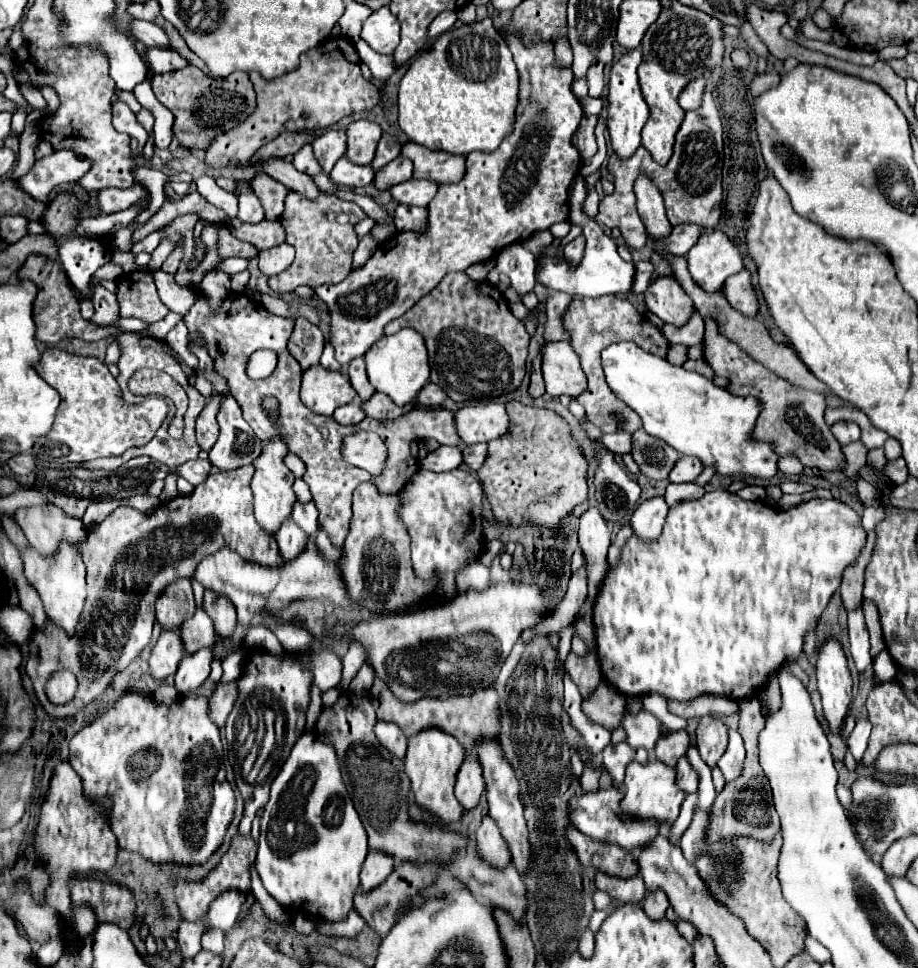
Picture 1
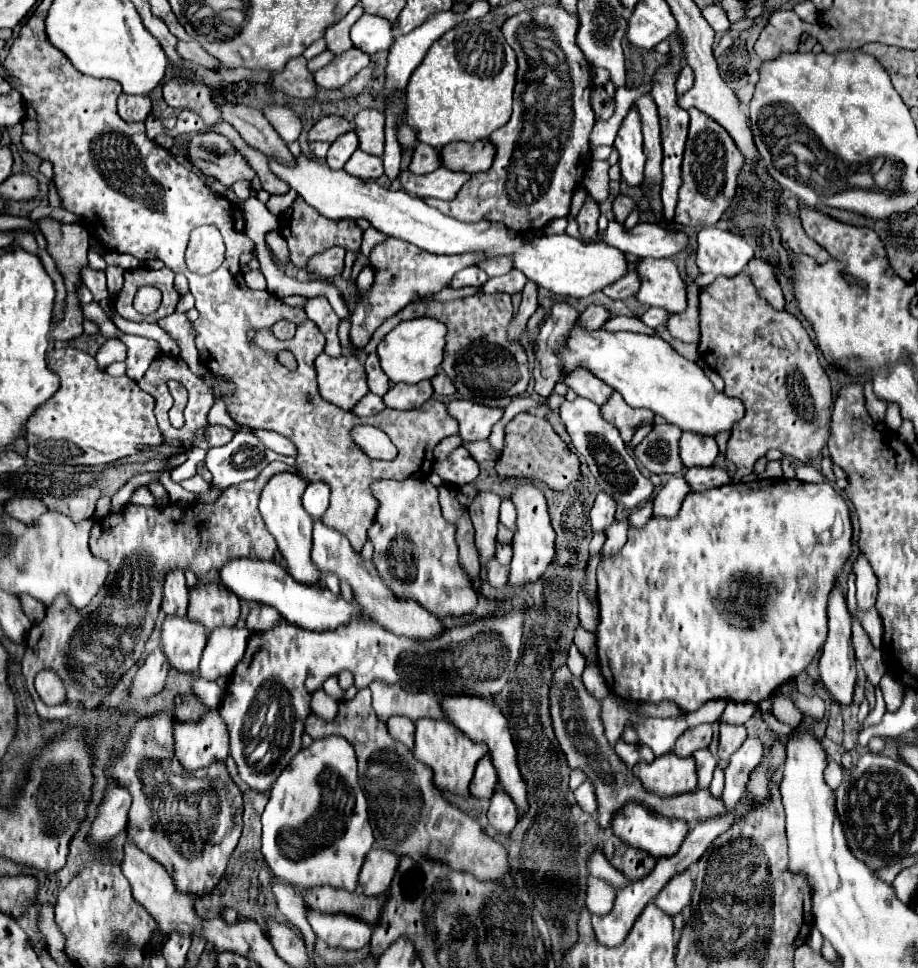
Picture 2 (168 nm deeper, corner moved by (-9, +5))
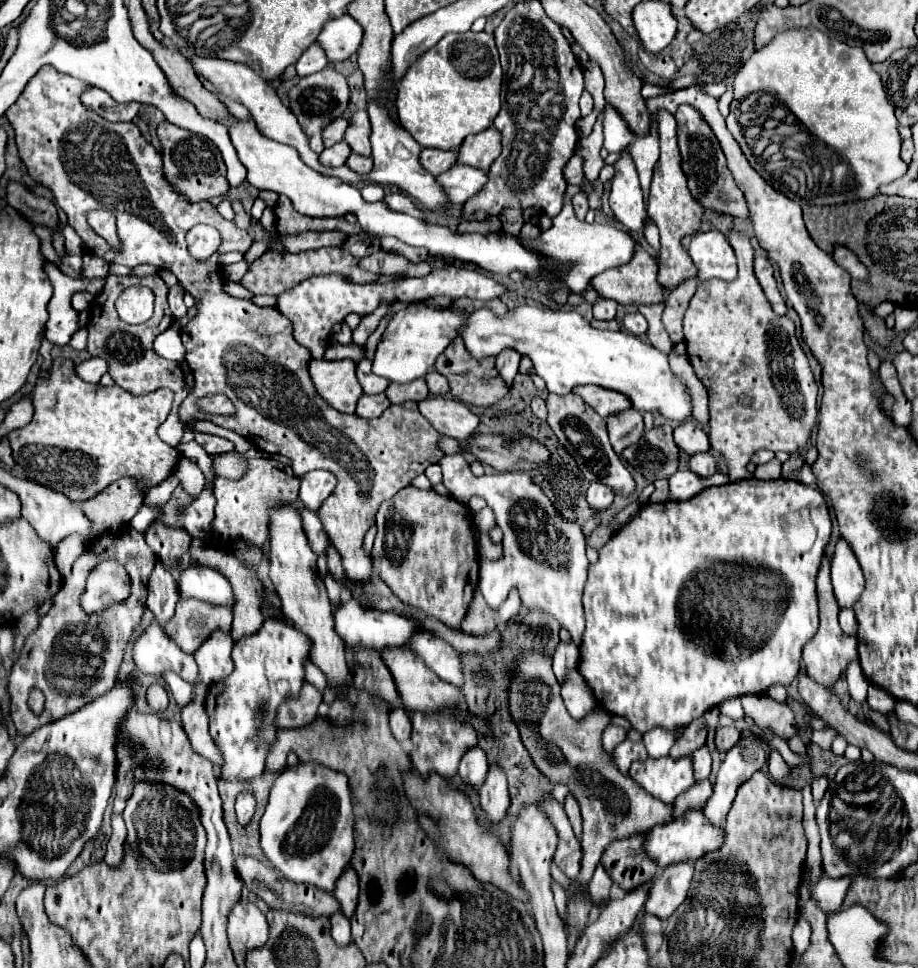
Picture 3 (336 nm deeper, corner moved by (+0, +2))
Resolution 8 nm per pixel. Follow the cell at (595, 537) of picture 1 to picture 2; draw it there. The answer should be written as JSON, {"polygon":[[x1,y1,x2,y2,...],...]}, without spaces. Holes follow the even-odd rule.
{"polygon":[[598,493,594,507,590,511,590,521,592,521,592,529,604,533,612,523,614,523,614,513,616,513,616,503,612,497,608,497,606,493]]}

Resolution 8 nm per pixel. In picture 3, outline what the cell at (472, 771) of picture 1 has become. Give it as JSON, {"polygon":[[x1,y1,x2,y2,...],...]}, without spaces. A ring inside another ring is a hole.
{"polygon":[[473,746,471,750,467,750,467,754,463,754,461,762,459,762,459,776,465,784,471,786,481,786,483,778,487,776,489,764,485,758,485,752,479,746]]}

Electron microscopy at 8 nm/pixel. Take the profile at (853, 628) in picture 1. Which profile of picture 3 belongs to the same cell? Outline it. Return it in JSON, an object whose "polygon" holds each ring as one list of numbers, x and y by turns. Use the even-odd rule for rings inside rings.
{"polygon":[[843,538,837,542,831,558,831,584,841,608,853,607,865,588,861,566]]}

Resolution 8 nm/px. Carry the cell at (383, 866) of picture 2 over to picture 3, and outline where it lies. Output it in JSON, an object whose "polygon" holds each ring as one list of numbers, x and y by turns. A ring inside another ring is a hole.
{"polygon":[[347,868,339,876,339,882,335,882,333,894,335,894,335,898,339,898,341,912,347,918,351,918,351,914,355,912,355,906,357,906,357,896,359,896,359,878,353,868]]}

